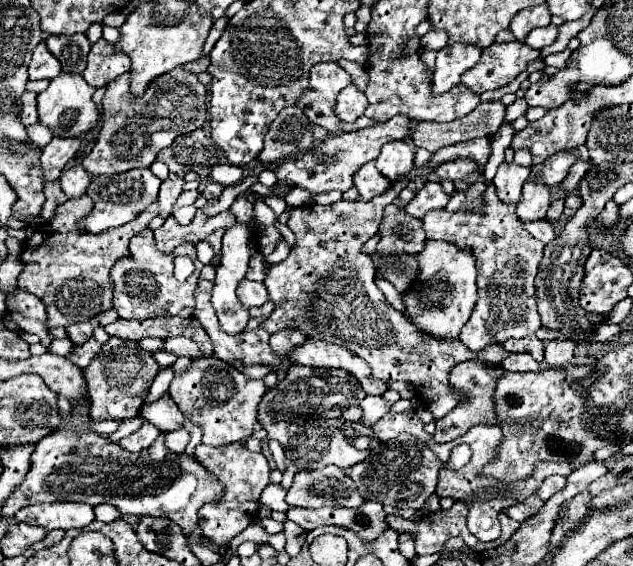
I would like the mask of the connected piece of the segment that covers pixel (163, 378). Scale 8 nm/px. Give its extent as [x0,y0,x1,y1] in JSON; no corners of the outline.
[147,366,173,400]

